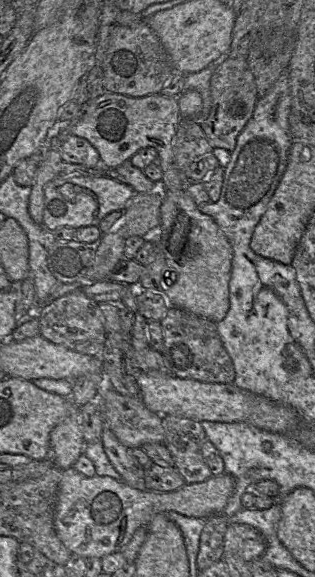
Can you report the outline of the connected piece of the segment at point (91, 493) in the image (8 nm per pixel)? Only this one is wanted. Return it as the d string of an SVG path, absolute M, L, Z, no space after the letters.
M73 467L62 470L54 509L57 536L72 554L83 558L98 557L120 551L139 527L146 527L154 515L176 512L186 517L207 518L222 513L235 490L236 481L229 474L215 475L200 483L159 493L141 491L109 476L86 477Z

